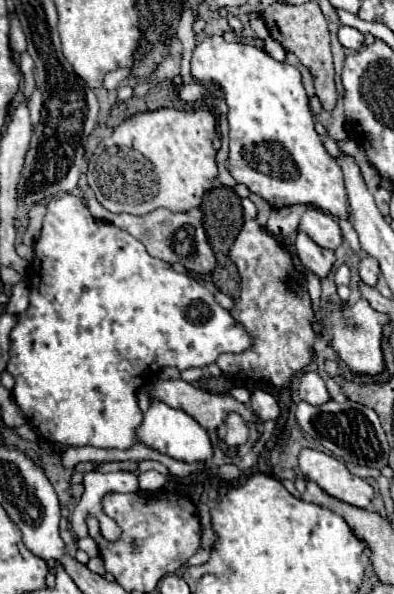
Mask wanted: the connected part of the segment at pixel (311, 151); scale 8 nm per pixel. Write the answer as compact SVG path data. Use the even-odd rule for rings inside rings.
M208 36L194 48L192 78L210 88L222 88L230 122L228 172L236 182L246 184L272 208L314 204L326 214L348 218L342 170L314 130L298 68L274 60L256 46Z

